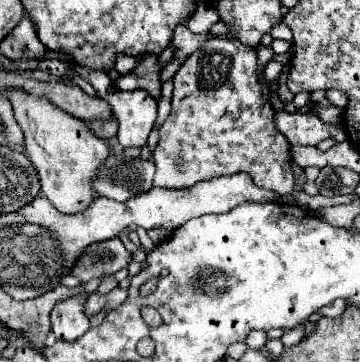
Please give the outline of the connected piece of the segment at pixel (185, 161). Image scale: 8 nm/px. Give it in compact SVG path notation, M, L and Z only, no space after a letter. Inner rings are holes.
M209 38L205 40L179 68L173 78L173 108L169 118L159 130L159 142L153 150L153 162L157 166L155 186L161 188L191 188L201 180L211 180L217 176L231 176L237 172L247 172L261 188L275 190L281 196L293 192L293 172L289 164L289 142L275 130L273 108L261 96L261 86L257 82L257 52L255 48L243 48L237 40Z

